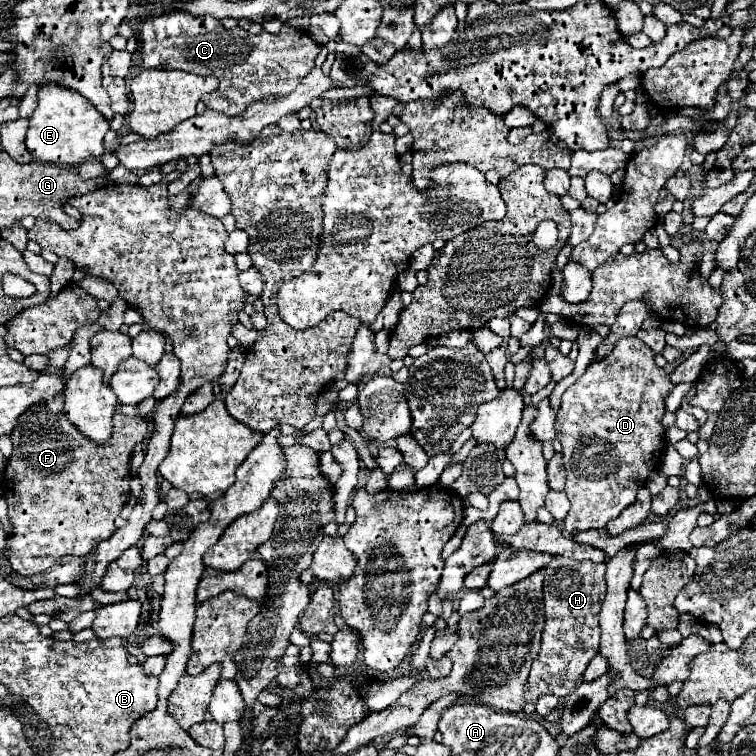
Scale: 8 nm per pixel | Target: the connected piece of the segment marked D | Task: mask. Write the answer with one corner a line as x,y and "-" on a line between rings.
625,337
617,341
615,349
603,361
591,363
587,373
563,395
555,431
563,445
563,461
567,469
565,493
571,501
571,509
563,525
565,533
571,537
589,529
603,529
607,521
619,517
621,511
635,501
637,491
663,459
667,429
661,425
661,417
665,415
665,395
673,389
673,383
669,381
669,375
655,365
653,357
655,353
637,337

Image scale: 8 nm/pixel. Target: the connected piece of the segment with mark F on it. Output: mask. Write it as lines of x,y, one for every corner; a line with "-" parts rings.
63,393
53,399
45,399
41,403
31,405
19,419
11,431
13,453
5,465
3,477
3,497
9,505
9,519
15,527
15,537
11,537
9,547
9,563
13,571
19,575
31,577
37,573
45,573
55,563
59,563
65,555
83,557
93,551
93,547
105,539
109,539
115,531
115,517
121,513
121,507
129,499
129,461
133,447
141,443
147,435
147,421
141,417
127,417
123,413
113,415
113,435
103,443
93,443
87,439
67,417
63,411
65,397

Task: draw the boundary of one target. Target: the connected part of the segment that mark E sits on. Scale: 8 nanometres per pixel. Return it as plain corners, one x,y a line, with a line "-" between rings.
59,85
39,87
39,105
29,121
25,145
35,161
55,165
79,165
83,161
99,159
103,149
103,137
109,131
109,121
77,91
61,89

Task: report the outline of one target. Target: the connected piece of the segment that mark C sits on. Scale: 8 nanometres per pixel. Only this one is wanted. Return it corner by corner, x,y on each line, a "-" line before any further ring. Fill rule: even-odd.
167,9
163,15
149,17
141,29
143,67
179,69
199,76
217,77
217,91
203,94
200,100
209,109
229,115
241,113
249,101
291,93
315,67
315,57
319,51
321,45
315,43
307,31
295,29
289,23
283,23
277,35
267,31
253,35
241,27
225,29
221,21
211,15
185,15
183,9

